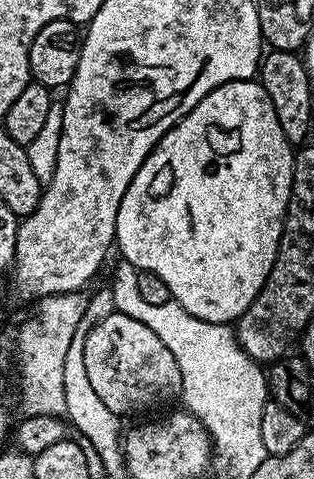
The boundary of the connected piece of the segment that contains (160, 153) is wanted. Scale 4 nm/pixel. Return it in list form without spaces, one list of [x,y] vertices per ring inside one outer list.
[[[260,80],[228,81],[225,85],[215,87],[182,121],[178,121],[166,131],[163,139],[159,139],[156,149],[147,155],[143,167],[139,167],[135,179],[131,179],[123,195],[123,203],[119,203],[117,212],[115,245],[118,250],[121,248],[120,256],[131,262],[140,272],[159,275],[159,279],[167,283],[170,298],[178,301],[191,315],[220,325],[236,322],[237,318],[245,314],[247,307],[251,307],[251,303],[259,295],[275,263],[287,203],[291,195],[294,152],[294,146],[289,144],[287,135],[283,135],[283,127],[279,127],[279,115],[275,115],[275,107],[271,107],[271,99],[261,86]]]

